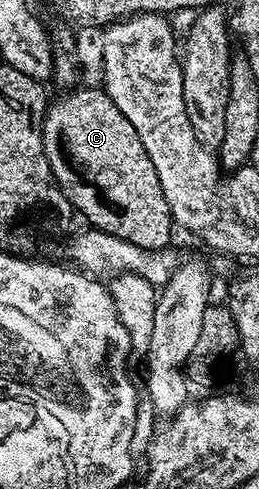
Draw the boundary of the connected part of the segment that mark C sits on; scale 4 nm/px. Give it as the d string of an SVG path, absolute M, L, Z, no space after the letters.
M75 87L67 91L58 101L51 103L46 109L42 121L42 137L48 162L52 166L52 174L66 195L75 213L79 212L87 220L91 229L98 229L123 239L145 250L156 250L167 247L171 243L170 228L172 221L168 202L164 202L164 190L160 190L160 178L156 178L156 170L152 166L152 158L148 158L148 150L144 150L144 142L140 142L140 134L132 127L132 122L120 114L116 102L101 87Z

